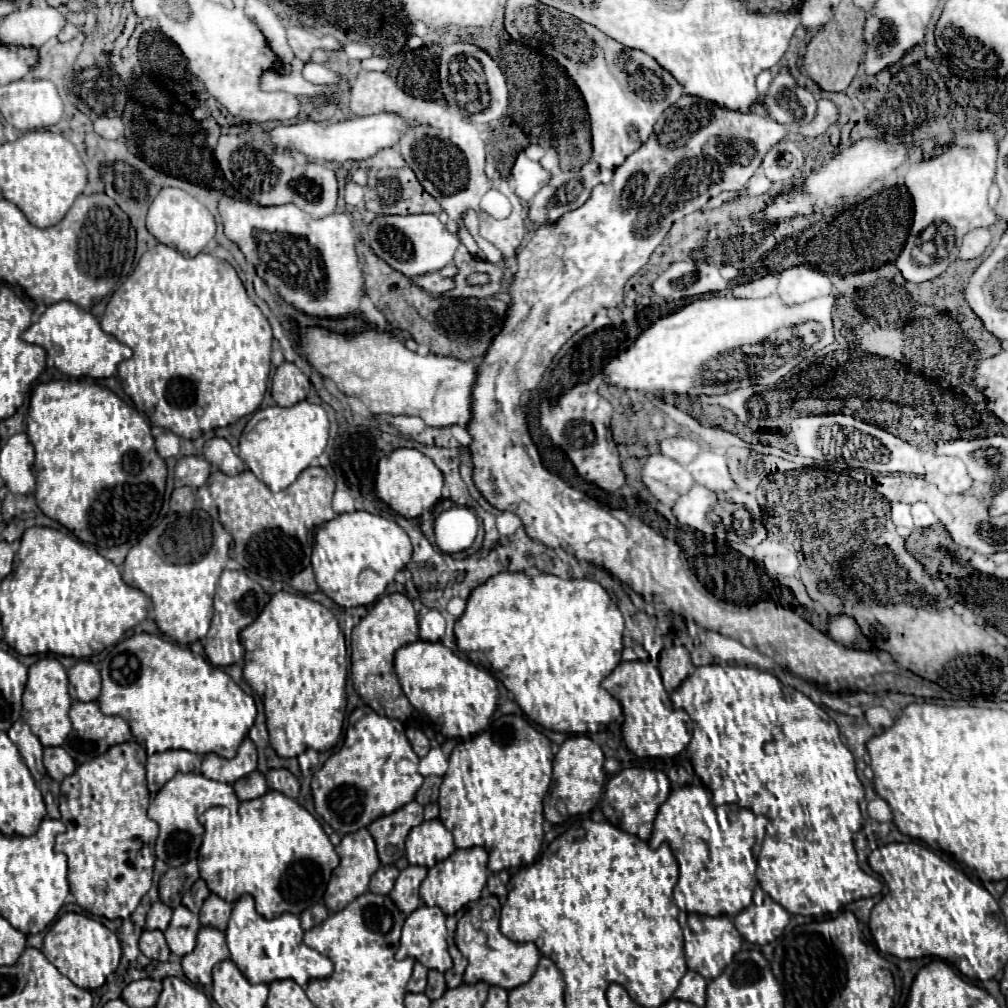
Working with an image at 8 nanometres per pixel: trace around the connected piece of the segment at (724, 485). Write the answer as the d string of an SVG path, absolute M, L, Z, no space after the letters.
M701 451L689 465L687 471L693 475L693 479L701 485L705 485L711 491L727 491L733 489L735 483L731 481L731 475L727 471L727 461L723 453L717 451Z

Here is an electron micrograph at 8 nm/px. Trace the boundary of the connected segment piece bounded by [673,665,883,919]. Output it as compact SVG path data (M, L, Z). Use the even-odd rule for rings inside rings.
M705 665L705 667L697 667L695 673L691 677L687 677L687 681L683 681L683 685L679 685L679 689L673 691L673 709L683 709L693 719L693 739L691 739L687 751L691 755L691 763L693 763L693 769L695 769L697 777L711 789L715 803L717 805L737 803L739 807L747 807L753 813L765 815L769 819L767 835L765 835L761 853L757 857L757 879L759 879L761 889L773 901L779 901L779 905L783 905L783 909L787 909L789 913L821 919L825 915L837 913L839 907L843 907L847 903L853 903L853 901L865 899L865 897L873 897L883 889L879 879L875 879L871 875L865 875L857 865L857 855L855 855L855 849L853 849L853 833L857 833L861 829L861 825L863 825L859 803L863 801L865 793L863 793L863 785L861 785L861 781L859 781L859 777L855 773L853 755L841 743L837 723L819 705L815 705L803 693L799 693L799 691L795 691L791 687L783 687L777 677L773 677L771 673L761 671L757 667L749 667L749 665L727 665L727 667Z

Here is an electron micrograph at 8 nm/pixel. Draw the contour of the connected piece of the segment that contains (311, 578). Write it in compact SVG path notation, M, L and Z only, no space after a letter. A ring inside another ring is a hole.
M303 569L301 573L297 573L293 579L291 579L291 587L299 593L315 593L317 591L317 583L315 583L315 575L313 575L313 569Z

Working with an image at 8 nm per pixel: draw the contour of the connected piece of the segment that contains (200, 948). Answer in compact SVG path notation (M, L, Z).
M201 927L195 949L189 955L185 955L181 961L183 973L191 983L209 989L213 983L211 979L213 967L225 959L229 959L225 933L213 927Z

